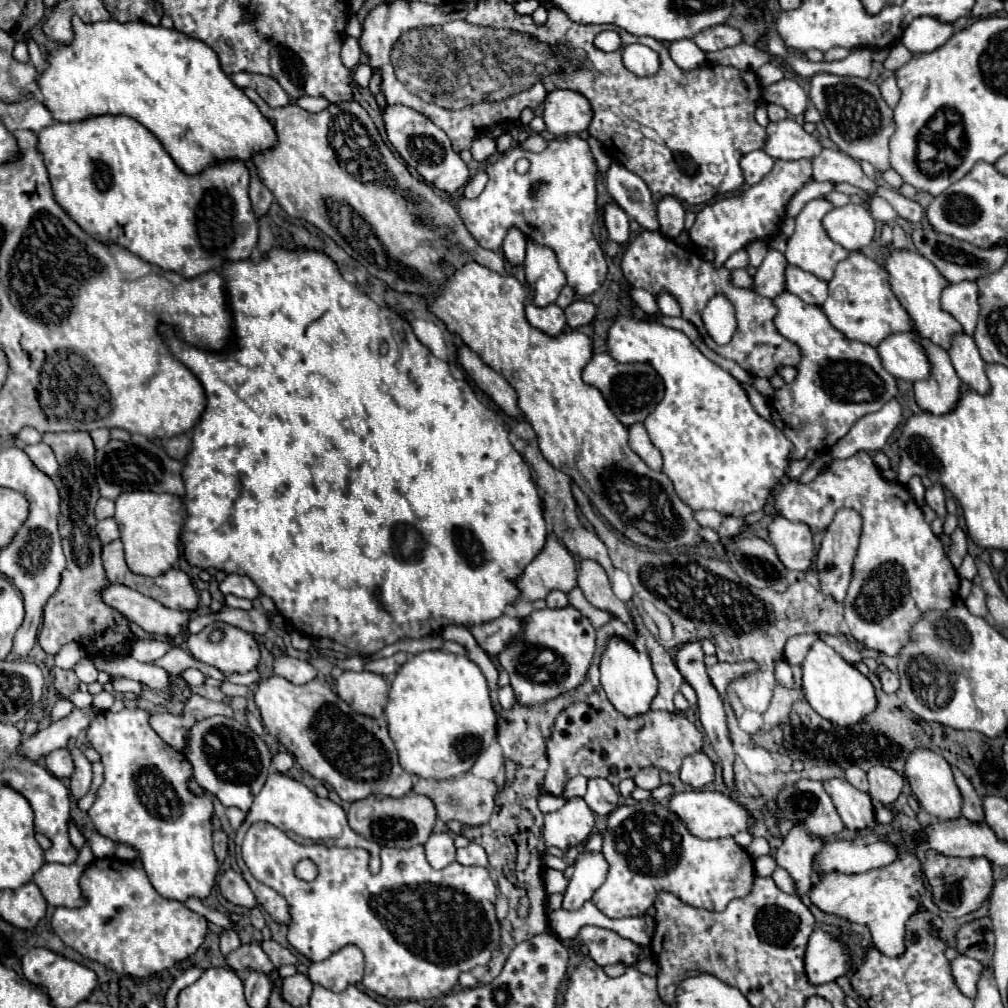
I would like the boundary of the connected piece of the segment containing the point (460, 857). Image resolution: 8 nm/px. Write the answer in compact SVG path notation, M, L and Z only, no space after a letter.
M469 844L457 850L457 862L463 866L487 866L487 854L479 844Z

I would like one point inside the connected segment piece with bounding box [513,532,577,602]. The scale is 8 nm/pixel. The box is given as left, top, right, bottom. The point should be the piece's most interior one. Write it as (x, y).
(553, 568)

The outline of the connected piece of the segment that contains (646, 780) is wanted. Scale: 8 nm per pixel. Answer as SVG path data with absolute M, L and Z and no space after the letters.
M645 768L645 770L641 770L635 778L633 778L633 782L635 782L635 786L639 786L639 788L643 788L643 790L653 790L653 788L657 788L661 782L659 782L659 772L657 772L657 768Z

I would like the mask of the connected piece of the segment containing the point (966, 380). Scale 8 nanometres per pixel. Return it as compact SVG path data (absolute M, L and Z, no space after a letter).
M955 334L951 338L951 348L947 350L953 362L953 368L963 384L977 392L989 390L989 380L985 380L985 362L977 350L977 344L967 334Z

